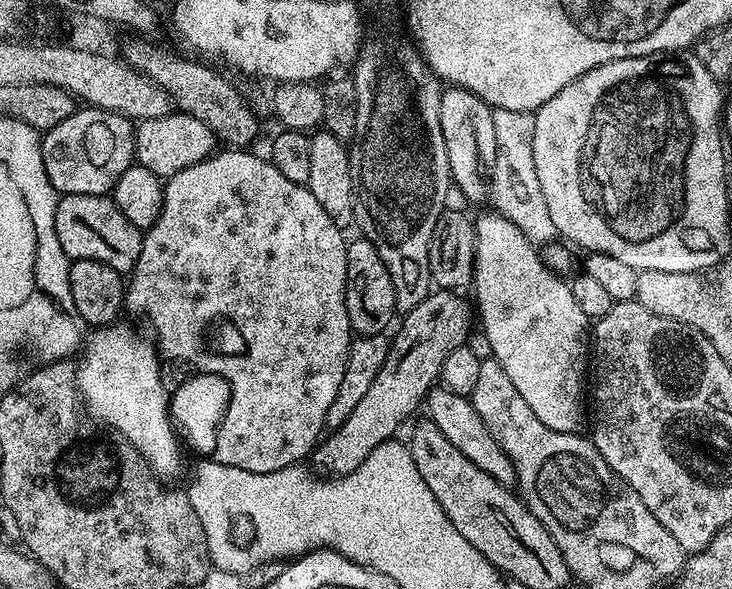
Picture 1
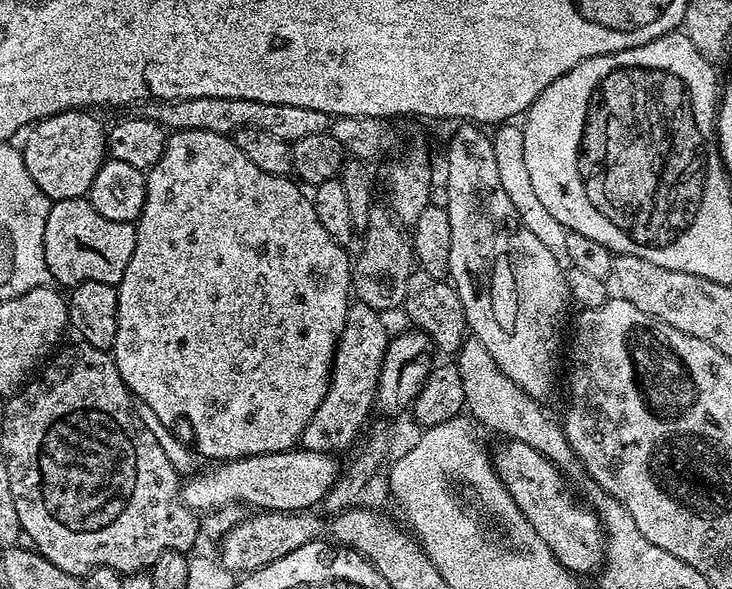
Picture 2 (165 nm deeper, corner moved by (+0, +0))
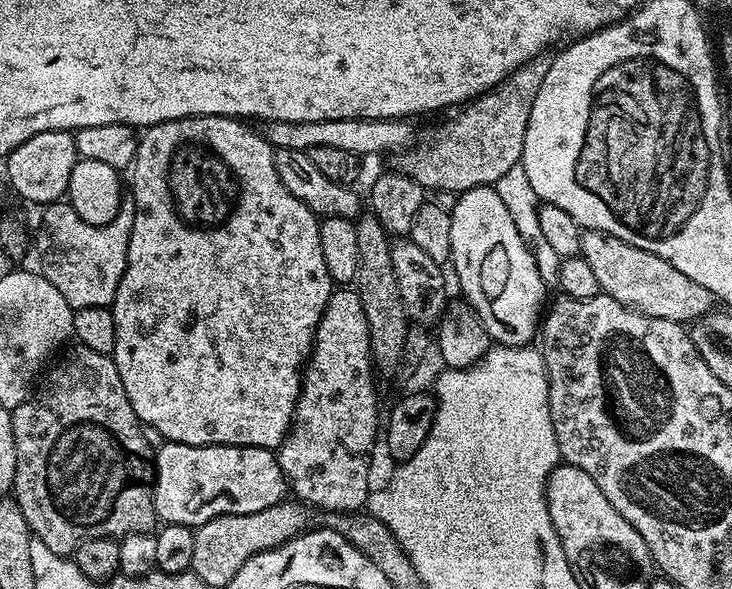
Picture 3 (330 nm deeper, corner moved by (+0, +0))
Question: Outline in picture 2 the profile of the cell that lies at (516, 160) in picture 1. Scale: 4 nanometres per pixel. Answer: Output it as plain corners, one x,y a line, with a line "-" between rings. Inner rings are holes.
508,122
499,125
492,136
492,145
494,146
494,154
498,163
498,174
505,187
506,194
510,197
518,216
528,230
540,242
545,243
550,254
554,255
558,264
565,269
571,267
570,257
567,255
566,232
560,222
548,210
546,206
538,199
534,186
530,183
530,173
526,169
525,160
525,140
523,129
515,123

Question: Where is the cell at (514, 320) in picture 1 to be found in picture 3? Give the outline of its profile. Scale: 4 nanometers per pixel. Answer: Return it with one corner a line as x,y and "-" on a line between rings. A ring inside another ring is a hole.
495,187
471,188
457,195
451,214
450,268
456,271
456,280
460,283
459,295
467,300
469,306
478,314
482,326
486,326
489,341
506,348
531,345
537,339
538,329
542,324
542,313
546,308
546,285
542,282
542,274
538,274
534,254
522,234
518,234
518,228
514,226
506,205
502,203

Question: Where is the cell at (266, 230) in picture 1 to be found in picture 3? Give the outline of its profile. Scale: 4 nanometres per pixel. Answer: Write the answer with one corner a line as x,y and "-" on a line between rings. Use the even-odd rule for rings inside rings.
187,116
181,120
164,120
160,124
153,124
151,128
143,129
136,146
136,159
133,160
130,169
130,198
136,203
134,214
134,226
130,230
130,246
128,247
128,261
126,270
122,274
122,282
118,282
118,290
114,302
110,306
114,318
114,350
112,361
116,364
118,374
122,378
122,390
126,390
126,398
130,398
130,406
134,406
134,414
138,417
141,425
149,424
162,434
165,441
174,444
233,444
234,446
254,446
255,448
279,449
280,443
288,434
292,426
292,416
296,413
296,403
300,397
300,382
304,365
308,362
308,356
312,352
312,343
316,337
316,327
326,310
326,302
334,291
334,285
330,274
326,270
326,258
322,258
322,242
320,241
320,220
315,212
310,211
304,203
294,194
282,186
282,178
278,178
278,170
274,170
274,149
271,144
264,141
263,135
256,132
255,127
249,126
243,119
230,116

